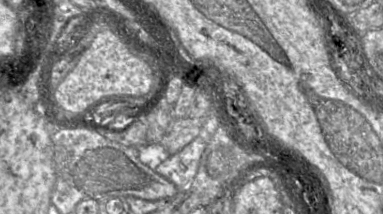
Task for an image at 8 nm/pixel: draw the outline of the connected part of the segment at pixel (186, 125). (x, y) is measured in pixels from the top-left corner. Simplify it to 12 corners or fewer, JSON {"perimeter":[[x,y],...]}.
{"perimeter":[[206,117],[174,119],[161,140],[173,155],[199,136]]}

